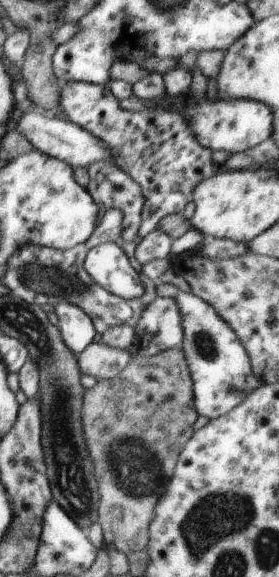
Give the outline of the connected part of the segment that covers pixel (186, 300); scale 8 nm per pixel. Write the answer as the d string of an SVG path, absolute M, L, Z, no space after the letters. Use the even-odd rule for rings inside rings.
M180 291L175 298L182 319L182 350L192 377L192 396L198 415L210 420L227 415L263 383L255 377L250 357L231 326L215 308L194 293Z

